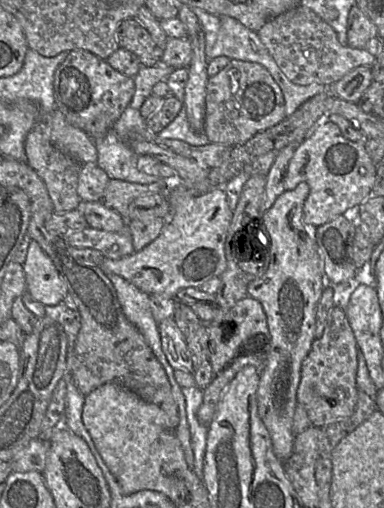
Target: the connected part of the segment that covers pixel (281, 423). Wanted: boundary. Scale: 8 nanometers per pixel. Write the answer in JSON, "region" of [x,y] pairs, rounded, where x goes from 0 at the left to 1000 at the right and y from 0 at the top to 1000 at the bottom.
{"region":[[[781,358],[768,372],[740,376],[732,384],[727,384],[714,402],[685,421],[682,441],[690,447],[693,469],[695,472],[701,472],[701,520],[693,533],[680,543],[669,543],[643,563],[646,583],[672,591],[682,598],[688,614],[693,618],[695,642],[701,650],[698,667],[682,667],[680,677],[685,677],[685,681],[669,683],[685,685],[690,693],[690,719],[677,736],[669,766],[672,815],[703,854],[714,894],[734,911],[755,900],[763,886],[768,854],[760,848],[760,833],[763,817],[773,799],[771,776],[784,742],[784,720],[789,709],[797,705],[810,687],[813,673],[820,667],[823,608],[839,581],[839,573],[852,563],[852,553],[839,531],[839,510],[833,508],[826,480],[818,472],[818,461],[799,451],[799,445],[792,445],[786,435],[789,404],[799,386],[805,384],[805,378],[807,368],[802,360]]]}

